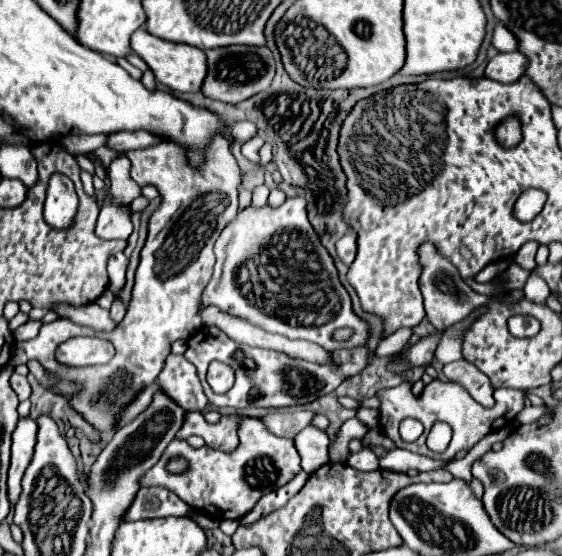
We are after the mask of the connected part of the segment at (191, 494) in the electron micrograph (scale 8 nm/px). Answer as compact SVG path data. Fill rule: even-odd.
M245 418L239 426L239 446L233 452L217 452L213 448L191 448L185 440L173 440L159 462L147 470L139 486L163 486L175 492L185 504L207 512L217 520L239 520L243 518L261 496L269 490L277 490L285 486L297 472L301 472L301 456L293 446L293 440L279 438L267 430L261 420ZM171 456L185 456L191 466L185 474L169 474L165 464Z

